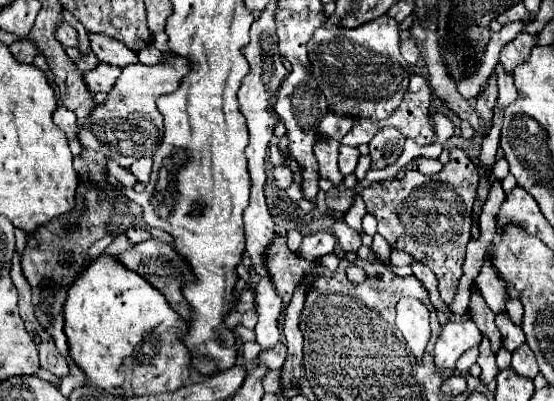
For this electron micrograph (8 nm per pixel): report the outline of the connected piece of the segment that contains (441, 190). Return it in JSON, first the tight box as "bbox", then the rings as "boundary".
{"bbox":[362,147,478,305],"boundary":[[[452,147],[450,163],[432,177],[420,171],[406,171],[394,181],[380,181],[362,191],[368,213],[378,221],[378,233],[394,249],[402,249],[414,259],[420,259],[438,279],[440,299],[450,305],[454,301],[458,279],[462,277],[462,263],[472,229],[472,205],[478,189],[478,169],[466,151]]]}

